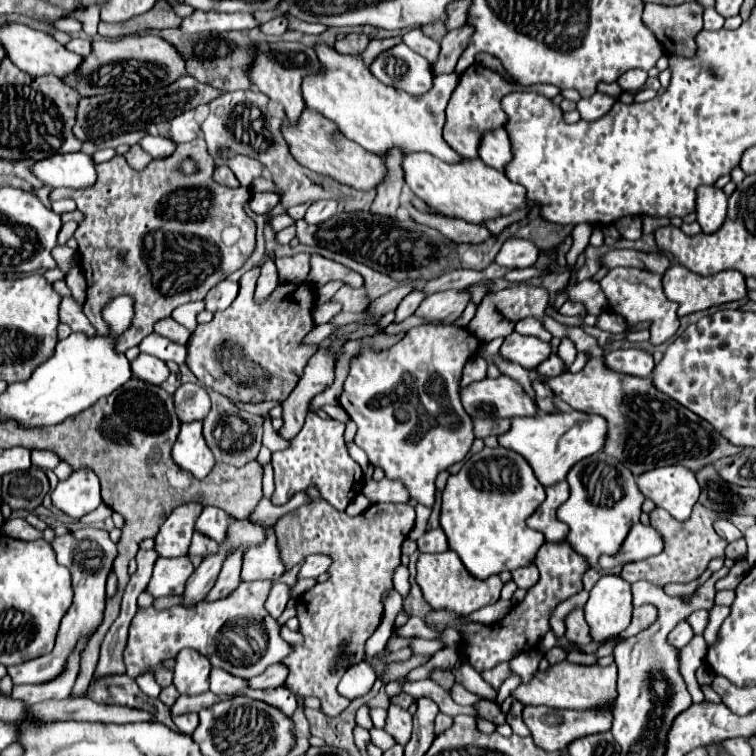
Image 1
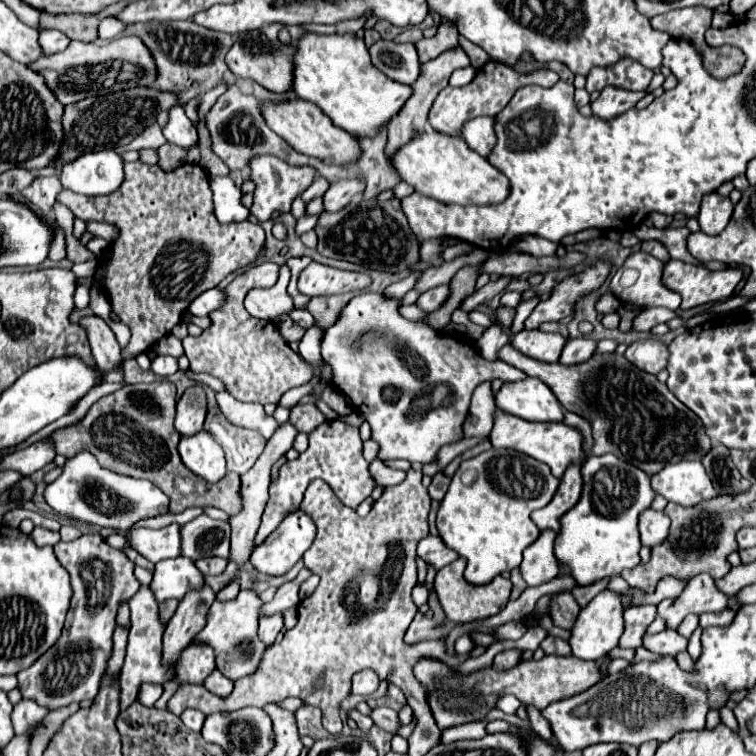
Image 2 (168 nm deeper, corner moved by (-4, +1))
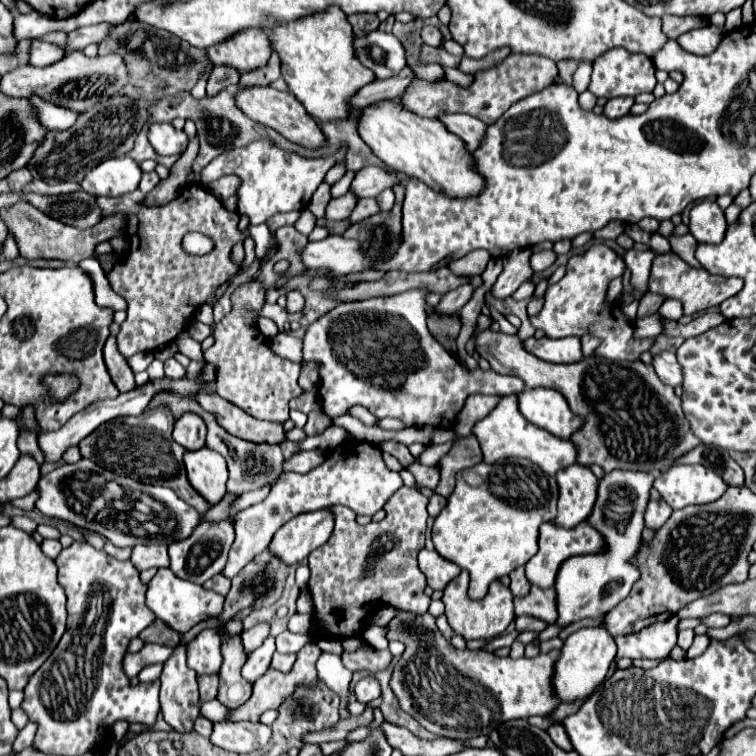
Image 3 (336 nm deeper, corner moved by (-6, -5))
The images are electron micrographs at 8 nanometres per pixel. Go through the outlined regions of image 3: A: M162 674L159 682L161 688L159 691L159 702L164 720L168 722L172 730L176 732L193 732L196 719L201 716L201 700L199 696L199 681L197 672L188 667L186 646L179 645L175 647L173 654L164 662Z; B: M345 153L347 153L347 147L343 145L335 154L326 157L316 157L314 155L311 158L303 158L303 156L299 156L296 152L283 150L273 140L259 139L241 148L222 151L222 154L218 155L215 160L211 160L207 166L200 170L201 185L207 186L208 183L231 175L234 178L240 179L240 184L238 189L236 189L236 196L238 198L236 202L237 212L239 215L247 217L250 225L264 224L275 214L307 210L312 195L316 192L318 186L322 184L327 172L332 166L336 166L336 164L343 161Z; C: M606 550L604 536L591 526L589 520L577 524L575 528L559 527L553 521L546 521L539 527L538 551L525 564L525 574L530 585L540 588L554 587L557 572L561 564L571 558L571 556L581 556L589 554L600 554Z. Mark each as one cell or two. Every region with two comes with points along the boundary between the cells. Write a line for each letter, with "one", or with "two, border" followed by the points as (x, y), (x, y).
A: one
B: one
C: one

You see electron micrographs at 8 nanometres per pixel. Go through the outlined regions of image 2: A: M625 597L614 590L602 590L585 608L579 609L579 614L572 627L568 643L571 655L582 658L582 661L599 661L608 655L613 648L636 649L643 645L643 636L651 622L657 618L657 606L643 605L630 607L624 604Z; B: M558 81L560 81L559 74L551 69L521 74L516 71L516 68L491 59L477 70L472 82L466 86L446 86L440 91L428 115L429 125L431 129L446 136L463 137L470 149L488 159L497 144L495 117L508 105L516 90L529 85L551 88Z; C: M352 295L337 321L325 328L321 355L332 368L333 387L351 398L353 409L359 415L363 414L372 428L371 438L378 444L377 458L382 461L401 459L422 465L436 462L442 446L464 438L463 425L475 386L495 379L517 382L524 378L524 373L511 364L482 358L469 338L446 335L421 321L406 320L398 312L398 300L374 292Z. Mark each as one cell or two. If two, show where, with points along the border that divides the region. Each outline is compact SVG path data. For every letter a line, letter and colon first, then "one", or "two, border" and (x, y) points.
A: two, border (626, 606), (623, 612), (624, 626), (619, 637), (619, 645)
B: two, border (494, 118), (487, 115), (471, 118), (461, 128), (462, 136)
C: one

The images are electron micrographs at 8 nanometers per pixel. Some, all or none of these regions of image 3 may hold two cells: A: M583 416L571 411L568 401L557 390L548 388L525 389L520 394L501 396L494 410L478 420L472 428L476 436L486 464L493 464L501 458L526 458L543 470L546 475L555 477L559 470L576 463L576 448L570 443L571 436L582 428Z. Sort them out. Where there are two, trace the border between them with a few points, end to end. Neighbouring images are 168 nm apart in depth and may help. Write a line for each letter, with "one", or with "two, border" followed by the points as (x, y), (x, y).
A: two, border (519, 394), (518, 409), (527, 419), (558, 437), (569, 439)

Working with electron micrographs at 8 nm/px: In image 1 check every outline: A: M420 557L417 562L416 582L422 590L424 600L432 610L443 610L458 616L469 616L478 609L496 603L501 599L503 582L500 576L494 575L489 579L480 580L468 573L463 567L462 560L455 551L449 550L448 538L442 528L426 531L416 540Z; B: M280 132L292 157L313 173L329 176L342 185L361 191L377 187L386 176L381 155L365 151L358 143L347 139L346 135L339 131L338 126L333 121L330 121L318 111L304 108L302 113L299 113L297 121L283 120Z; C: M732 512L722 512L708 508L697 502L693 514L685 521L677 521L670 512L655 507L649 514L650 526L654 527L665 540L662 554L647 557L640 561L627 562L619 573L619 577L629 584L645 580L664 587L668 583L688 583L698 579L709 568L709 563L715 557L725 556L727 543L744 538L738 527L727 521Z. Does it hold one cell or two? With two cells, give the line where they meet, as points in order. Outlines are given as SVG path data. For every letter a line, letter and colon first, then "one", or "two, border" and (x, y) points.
A: two, border (449, 550), (440, 553), (421, 553)
B: one
C: two, border (725, 519), (718, 519), (713, 524), (713, 527), (727, 542)

